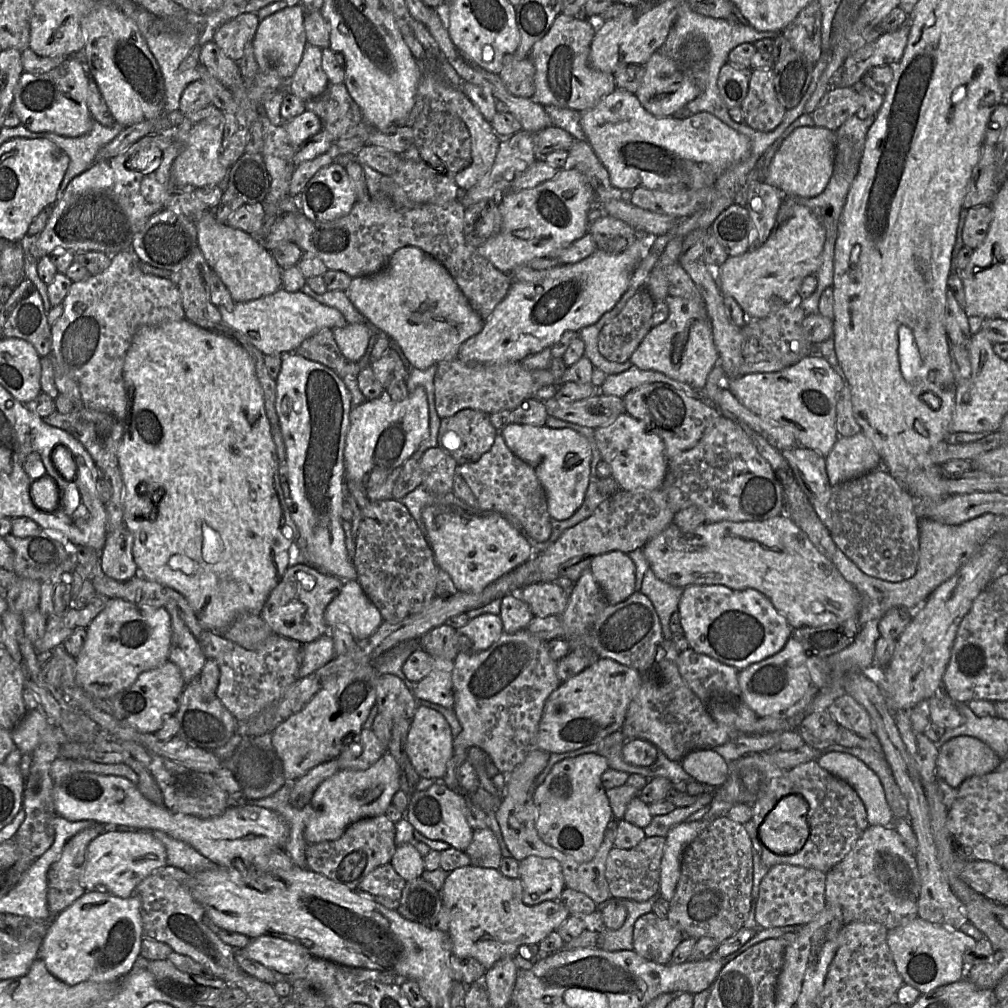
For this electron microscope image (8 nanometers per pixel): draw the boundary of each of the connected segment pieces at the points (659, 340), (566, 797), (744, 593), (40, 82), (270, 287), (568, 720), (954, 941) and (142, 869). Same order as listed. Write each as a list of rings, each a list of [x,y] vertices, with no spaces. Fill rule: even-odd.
[[[667,296],[667,319],[652,327],[629,361],[641,370],[653,370],[677,381],[689,384],[697,391],[704,390],[711,370],[719,363],[719,353],[713,341],[713,333],[706,306],[687,299]]]
[[[598,753],[567,758],[552,767],[533,794],[535,828],[539,837],[580,863],[593,859],[609,822],[614,818],[606,789],[601,783],[602,774],[608,769],[607,759]]]
[[[691,585],[683,590],[678,612],[691,649],[738,671],[781,651],[793,634],[792,627],[772,602],[753,589]]]
[[[68,58],[55,69],[44,74],[23,72],[14,90],[13,105],[21,124],[32,132],[51,132],[65,137],[80,137],[88,133],[93,125],[93,117],[87,105],[89,80],[83,64],[77,58]]]
[[[216,207],[210,208],[197,221],[198,245],[208,265],[228,288],[233,300],[247,302],[275,293],[282,287],[282,268],[265,249],[257,237],[219,222],[214,216]]]
[[[599,657],[579,674],[562,682],[547,698],[538,726],[536,748],[548,753],[564,753],[596,743],[620,730],[639,685],[639,671]]]
[[[919,916],[888,931],[887,943],[895,966],[905,984],[927,994],[940,986],[966,977],[964,954],[974,948],[977,941],[959,929],[932,923]]]
[[[101,831],[87,846],[80,882],[88,891],[103,890],[128,898],[144,879],[166,864],[166,849],[151,831]]]

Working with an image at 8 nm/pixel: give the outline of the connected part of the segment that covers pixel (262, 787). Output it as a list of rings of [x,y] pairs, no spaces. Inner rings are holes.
[[[271,733],[262,736],[242,736],[242,738],[232,755],[223,760],[222,767],[233,773],[247,799],[257,800],[274,794],[287,783],[287,780],[282,761],[272,745]]]

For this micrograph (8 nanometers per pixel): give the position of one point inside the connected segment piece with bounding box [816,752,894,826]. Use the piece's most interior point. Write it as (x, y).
(857, 774)

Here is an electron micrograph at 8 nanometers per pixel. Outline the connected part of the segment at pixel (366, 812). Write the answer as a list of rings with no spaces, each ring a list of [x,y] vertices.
[[[388,752],[366,770],[339,770],[324,780],[311,799],[312,813],[304,830],[308,844],[340,838],[346,828],[361,819],[384,815],[394,794],[400,790],[400,769]]]

